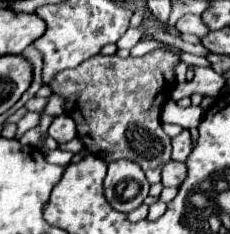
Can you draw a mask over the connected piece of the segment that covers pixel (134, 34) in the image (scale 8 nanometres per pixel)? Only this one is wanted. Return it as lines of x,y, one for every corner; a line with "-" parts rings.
128,28
128,30
126,30
126,34
116,42
118,50
122,50
122,48
130,50
130,48
140,40
140,36
142,36
142,30
140,30
140,28

